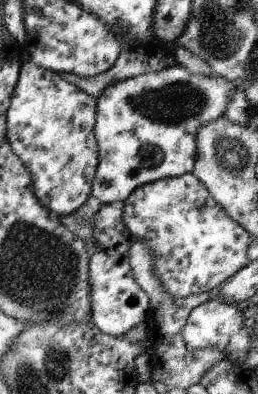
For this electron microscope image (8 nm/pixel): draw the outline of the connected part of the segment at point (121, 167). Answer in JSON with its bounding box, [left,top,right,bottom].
[92,64,235,204]

